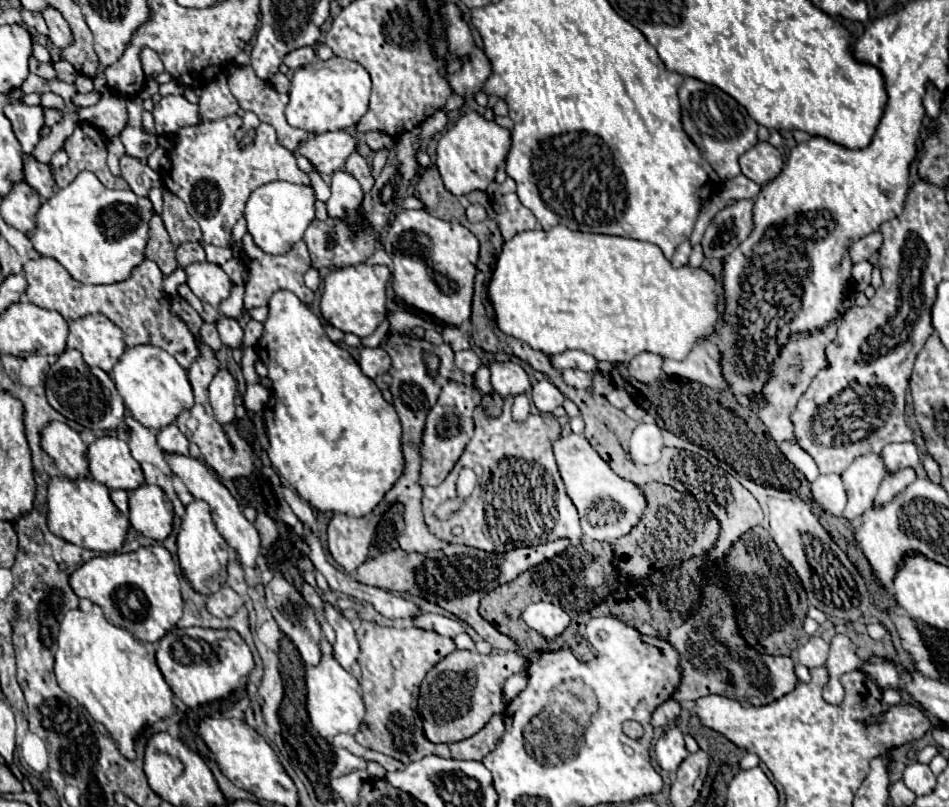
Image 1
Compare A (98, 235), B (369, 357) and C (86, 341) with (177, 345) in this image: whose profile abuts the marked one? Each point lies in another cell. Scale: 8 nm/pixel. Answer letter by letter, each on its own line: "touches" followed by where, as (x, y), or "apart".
A: touches (87, 283)
B: apart
C: touches (108, 319)

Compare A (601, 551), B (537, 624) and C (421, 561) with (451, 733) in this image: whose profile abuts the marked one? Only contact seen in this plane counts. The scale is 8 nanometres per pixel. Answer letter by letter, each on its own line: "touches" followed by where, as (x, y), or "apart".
A: touches (520, 654)
B: apart
C: touches (495, 649)

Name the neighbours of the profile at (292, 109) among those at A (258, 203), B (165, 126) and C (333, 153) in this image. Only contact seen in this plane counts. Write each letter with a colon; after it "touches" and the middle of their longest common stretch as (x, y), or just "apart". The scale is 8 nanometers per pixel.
A: apart
B: apart
C: touches (327, 131)

